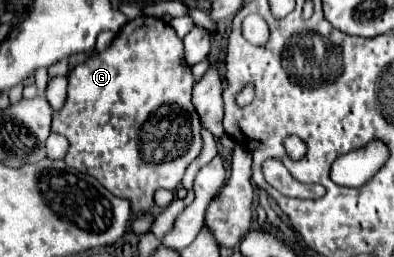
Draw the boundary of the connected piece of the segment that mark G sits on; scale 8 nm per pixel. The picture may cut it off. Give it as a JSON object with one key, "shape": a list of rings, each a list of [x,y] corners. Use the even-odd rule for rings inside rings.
{"shape":[[[139,16],[135,20],[129,20],[115,36],[115,40],[111,42],[111,46],[95,56],[91,56],[87,62],[75,66],[69,74],[69,88],[67,88],[67,102],[65,106],[53,114],[53,132],[65,136],[69,140],[69,154],[65,156],[65,164],[69,168],[75,168],[83,174],[89,174],[93,178],[97,178],[111,194],[115,196],[121,196],[125,200],[131,202],[131,212],[133,214],[147,214],[151,212],[151,208],[155,206],[155,192],[165,188],[165,190],[177,190],[177,186],[181,184],[181,178],[183,178],[183,172],[185,168],[189,166],[189,162],[193,158],[197,158],[197,154],[201,152],[201,122],[199,122],[199,116],[191,104],[191,88],[193,88],[193,74],[191,74],[191,68],[185,64],[183,60],[183,40],[175,34],[175,30],[159,20],[159,18],[149,18],[149,16]]]}

